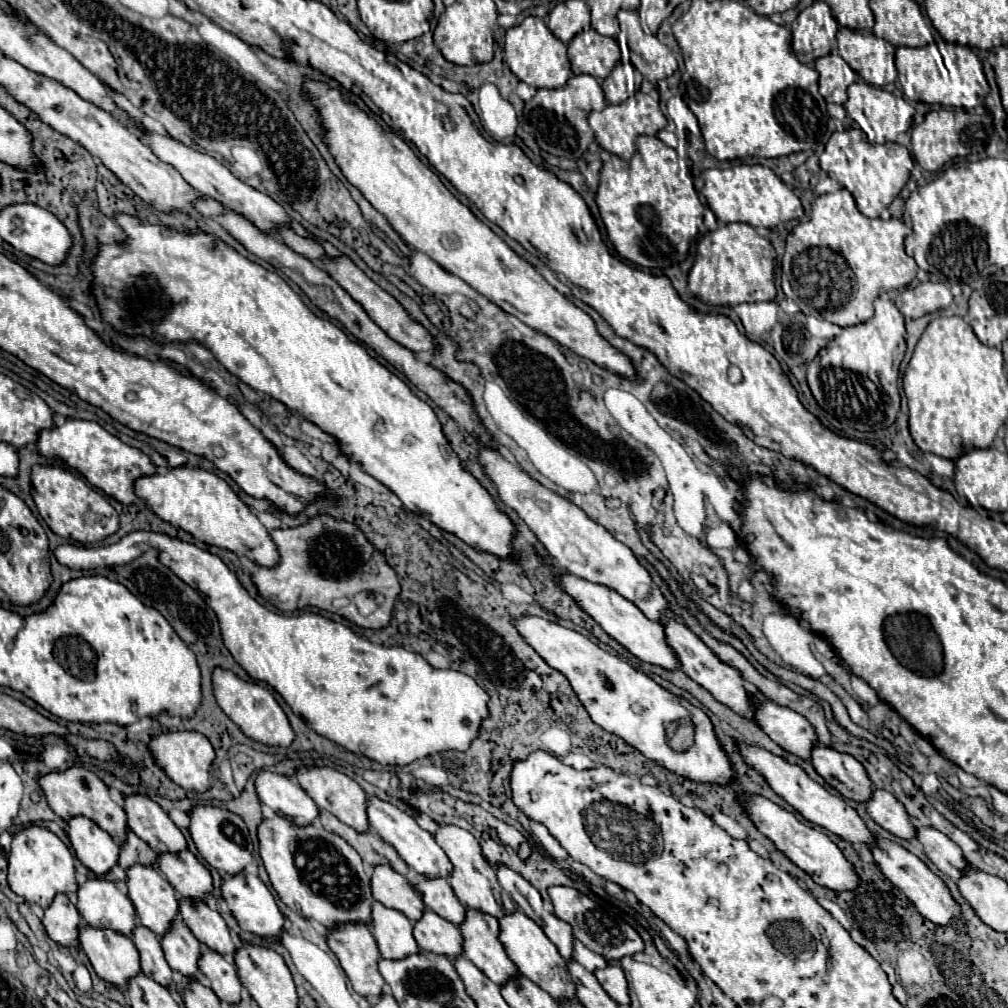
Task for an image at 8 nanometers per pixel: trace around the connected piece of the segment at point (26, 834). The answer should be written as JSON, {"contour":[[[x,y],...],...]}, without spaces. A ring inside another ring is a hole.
{"contour":[[[29,826],[13,832],[11,848],[7,850],[7,862],[9,862],[7,880],[11,890],[23,896],[25,900],[37,902],[41,908],[47,908],[57,892],[67,894],[77,890],[73,856],[67,850],[67,846],[45,826]]]}

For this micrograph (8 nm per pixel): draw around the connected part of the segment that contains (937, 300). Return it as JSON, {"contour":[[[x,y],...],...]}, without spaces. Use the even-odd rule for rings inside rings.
{"contour":[[[921,282],[915,288],[905,288],[895,304],[907,318],[921,318],[929,312],[947,308],[953,302],[951,290],[941,282]]]}

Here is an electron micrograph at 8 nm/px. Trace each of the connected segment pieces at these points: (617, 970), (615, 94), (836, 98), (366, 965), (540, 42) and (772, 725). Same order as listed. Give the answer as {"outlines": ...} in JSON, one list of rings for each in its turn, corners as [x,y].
{"outlines":[[[[607,966],[603,970],[595,970],[593,974],[599,980],[599,984],[603,986],[603,990],[617,1004],[629,1004],[629,988],[627,988],[627,980],[625,980],[621,966]]],[[[617,64],[613,68],[613,72],[601,82],[601,86],[603,86],[605,98],[609,104],[621,104],[629,96],[627,88],[625,88],[625,72],[623,72],[621,64]]],[[[839,54],[819,58],[815,70],[819,72],[819,92],[827,103],[844,104],[848,98],[847,89],[859,78]]],[[[343,922],[335,928],[331,928],[327,932],[327,946],[331,948],[331,952],[337,956],[341,968],[345,970],[347,978],[351,980],[351,986],[357,994],[361,996],[379,996],[383,992],[383,978],[379,976],[377,970],[377,944],[373,940],[373,934],[369,932],[369,928],[365,924],[359,922]]],[[[527,16],[519,26],[507,30],[504,43],[504,60],[509,70],[525,84],[535,88],[561,88],[571,76],[567,60],[567,44],[553,36],[543,18]]],[[[759,696],[753,698],[757,708],[755,718],[765,734],[769,734],[769,738],[775,740],[783,750],[811,762],[811,748],[815,748],[819,742],[815,740],[815,728],[807,724],[807,718],[771,700],[759,700]]]]}

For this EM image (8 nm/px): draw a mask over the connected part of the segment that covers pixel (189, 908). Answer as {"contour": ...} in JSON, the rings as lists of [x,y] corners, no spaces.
{"contour":[[[179,898],[179,914],[201,944],[219,954],[231,956],[235,952],[229,928],[217,910],[211,910],[201,900]]]}

